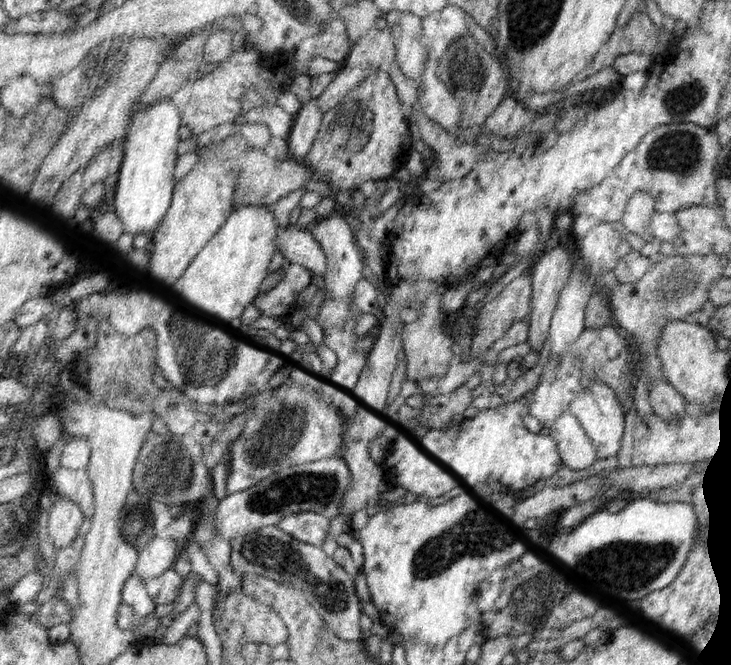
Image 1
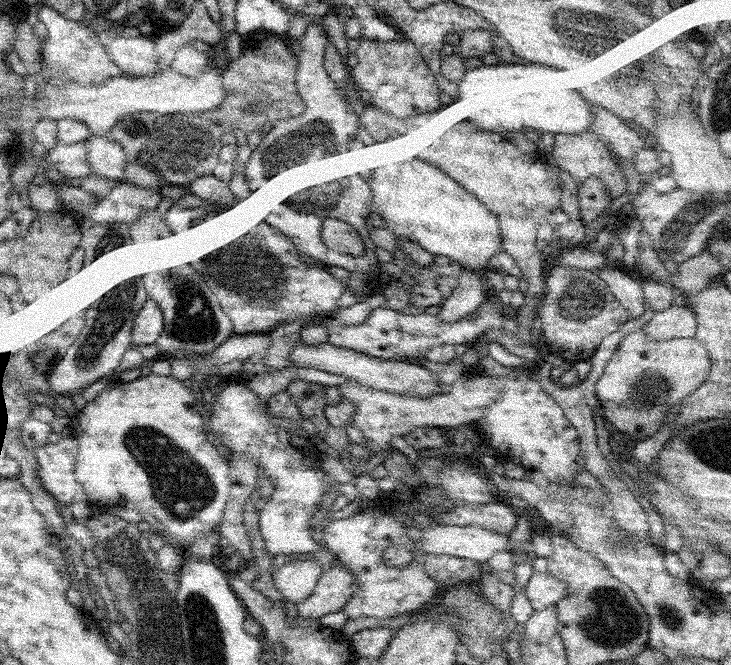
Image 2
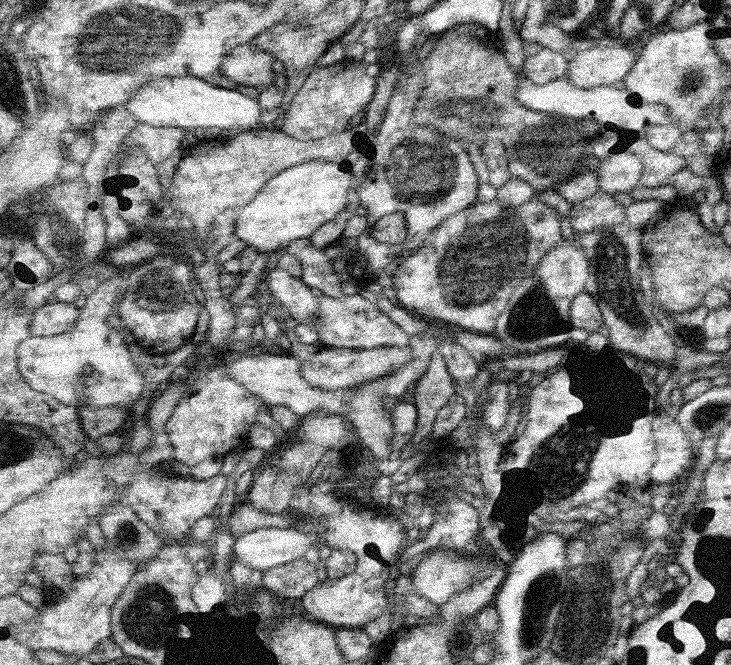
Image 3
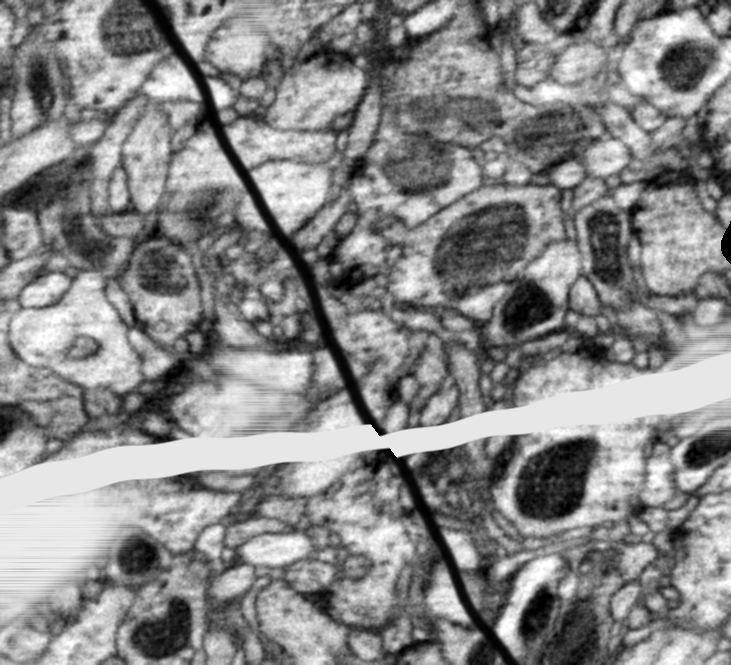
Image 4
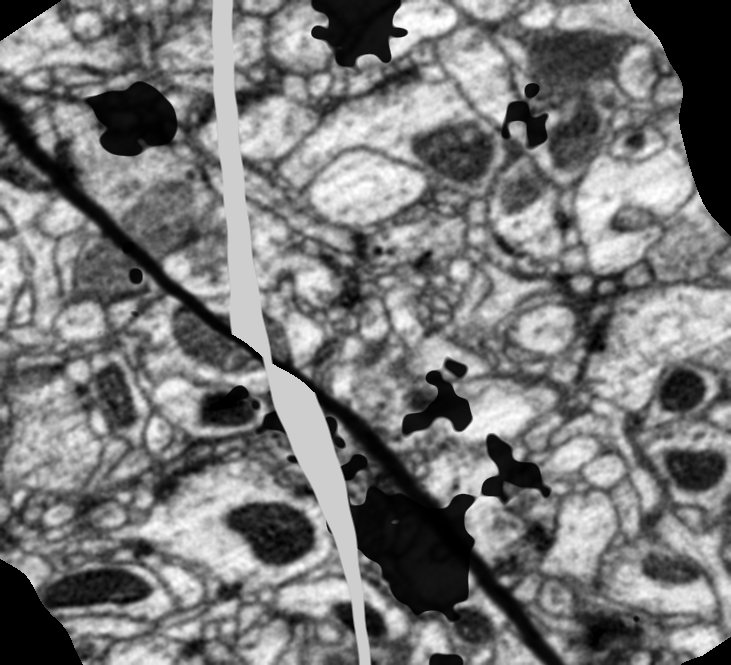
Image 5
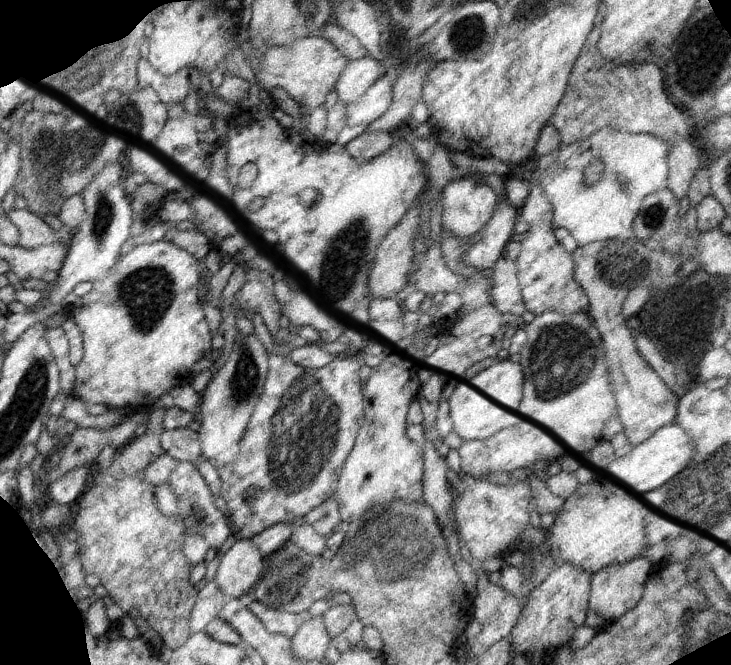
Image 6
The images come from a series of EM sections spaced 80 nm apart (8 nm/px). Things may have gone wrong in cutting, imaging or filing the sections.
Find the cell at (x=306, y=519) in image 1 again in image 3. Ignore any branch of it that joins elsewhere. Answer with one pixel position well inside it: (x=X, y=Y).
(x=585, y=315)

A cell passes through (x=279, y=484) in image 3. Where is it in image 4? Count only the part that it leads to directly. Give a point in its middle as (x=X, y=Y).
(x=291, y=512)

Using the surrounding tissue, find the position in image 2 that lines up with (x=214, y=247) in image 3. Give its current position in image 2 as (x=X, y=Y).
(x=526, y=263)

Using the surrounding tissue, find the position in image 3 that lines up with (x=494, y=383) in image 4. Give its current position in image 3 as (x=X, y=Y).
(x=501, y=396)

